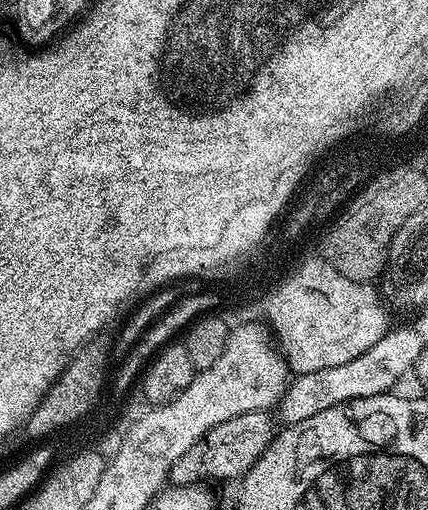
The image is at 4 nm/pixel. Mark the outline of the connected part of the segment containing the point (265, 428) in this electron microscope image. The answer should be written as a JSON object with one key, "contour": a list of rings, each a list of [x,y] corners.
{"contour":[[[256,410],[231,416],[231,420],[223,420],[223,424],[215,424],[215,428],[205,433],[192,449],[176,461],[168,481],[175,486],[192,486],[205,480],[201,478],[218,478],[221,482],[227,481],[228,478],[244,479],[245,474],[260,461],[273,443],[273,416],[270,411]]]}

